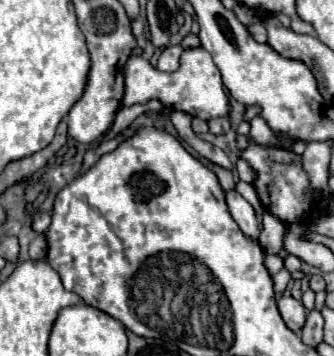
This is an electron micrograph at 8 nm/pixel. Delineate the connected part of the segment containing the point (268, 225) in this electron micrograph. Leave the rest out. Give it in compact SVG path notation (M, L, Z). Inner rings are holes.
M265 212L263 214L263 228L261 228L261 236L259 242L265 248L267 254L279 254L281 252L281 244L283 244L283 232L285 226L279 218L275 218L273 214Z

